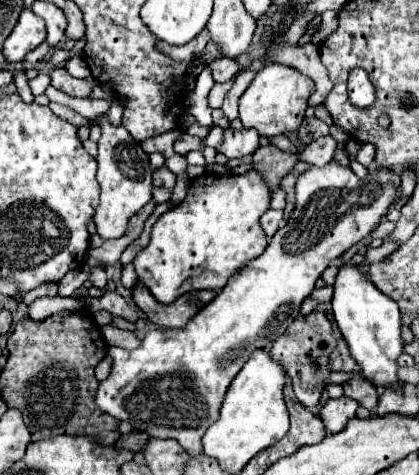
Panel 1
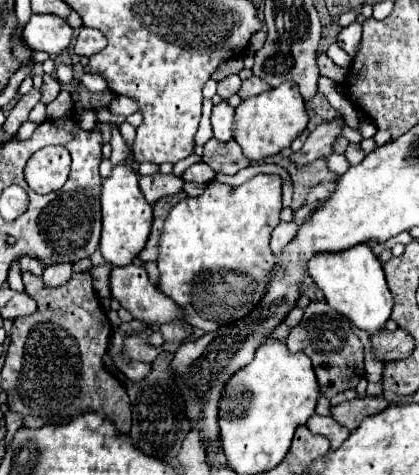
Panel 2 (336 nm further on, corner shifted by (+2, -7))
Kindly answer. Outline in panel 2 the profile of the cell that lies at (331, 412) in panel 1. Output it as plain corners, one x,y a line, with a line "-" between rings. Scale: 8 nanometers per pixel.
313,414
313,416
307,420
307,428
309,428
313,434
327,436
327,438
331,440
331,448
339,448
339,446
349,438
349,430
343,428
333,416

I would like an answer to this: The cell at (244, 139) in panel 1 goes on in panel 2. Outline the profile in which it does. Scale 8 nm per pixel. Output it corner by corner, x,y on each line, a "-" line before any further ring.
221,102
219,106
213,108
211,116
211,126
213,126
213,136
221,142
233,140
233,126
235,126
235,110
227,104

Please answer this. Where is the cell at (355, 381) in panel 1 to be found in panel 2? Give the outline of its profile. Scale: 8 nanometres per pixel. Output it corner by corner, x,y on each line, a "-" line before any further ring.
365,396
365,398
341,402
339,406
335,406
331,410
331,416
353,432
365,416
373,416
373,414
385,410
387,406
389,406
389,402
383,396

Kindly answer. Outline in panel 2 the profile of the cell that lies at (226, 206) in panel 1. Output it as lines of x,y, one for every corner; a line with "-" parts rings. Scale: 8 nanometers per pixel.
257,174
235,188
213,180
201,196
185,198
171,208
159,238
159,290
185,310
185,320
191,326
211,332
221,324
231,324
243,318
259,304
265,292
267,272
273,268
271,264
275,260
269,248
269,236
273,226
279,224
279,212
281,176
277,174

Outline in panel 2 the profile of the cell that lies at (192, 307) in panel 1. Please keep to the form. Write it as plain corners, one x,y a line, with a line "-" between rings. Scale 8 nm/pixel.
121,266
111,270
111,296
131,312
133,318
147,324
167,324
185,320
183,308
177,308
147,278
143,266

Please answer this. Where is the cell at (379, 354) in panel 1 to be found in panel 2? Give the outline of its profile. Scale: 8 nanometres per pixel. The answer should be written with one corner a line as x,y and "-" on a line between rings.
359,244
339,254
317,254
309,260
309,274
325,294
327,304
347,316
359,330
375,334
385,328
385,322
391,318
393,296
385,284
383,266
367,244

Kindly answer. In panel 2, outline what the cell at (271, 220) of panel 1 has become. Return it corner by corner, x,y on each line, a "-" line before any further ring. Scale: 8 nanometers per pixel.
279,222
279,226
271,234
271,250
273,254
279,254
281,248
295,236
297,224
295,222

